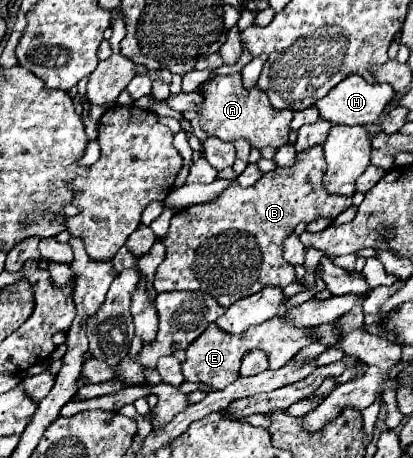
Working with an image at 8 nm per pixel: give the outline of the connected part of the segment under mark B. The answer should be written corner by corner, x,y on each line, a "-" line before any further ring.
315,146
301,154
297,154
297,162
291,168
277,168
269,174
263,174
259,182
249,188
241,188
237,180
229,184
229,188
203,204
189,206
179,210
171,218
171,226
163,244
167,248
165,260
159,264
155,272
153,286
157,292
165,290
201,290
211,294
223,308
229,308
235,300
243,296
257,294
265,286
287,286
295,280
293,266
285,262
281,244
295,230
299,222
313,222
317,218
335,218
343,210
353,204
353,198
335,196
323,188
323,172
327,170
327,162
323,162
323,148

